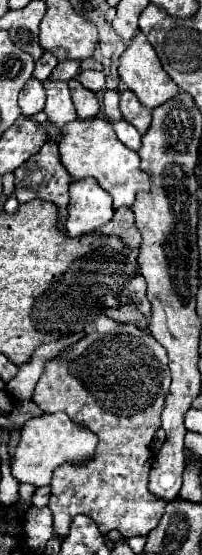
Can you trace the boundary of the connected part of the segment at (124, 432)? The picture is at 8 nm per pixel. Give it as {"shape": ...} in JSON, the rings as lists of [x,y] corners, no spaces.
{"shape":[[[105,315],[95,319],[95,329],[75,343],[61,363],[55,359],[47,363],[33,401],[45,413],[67,413],[99,437],[93,461],[85,469],[61,465],[53,473],[49,507],[57,535],[69,533],[75,515],[91,517],[103,535],[111,529],[117,529],[123,537],[147,535],[157,527],[165,503],[157,501],[147,489],[153,459],[149,445],[161,427],[169,383],[167,353],[153,335]]]}

